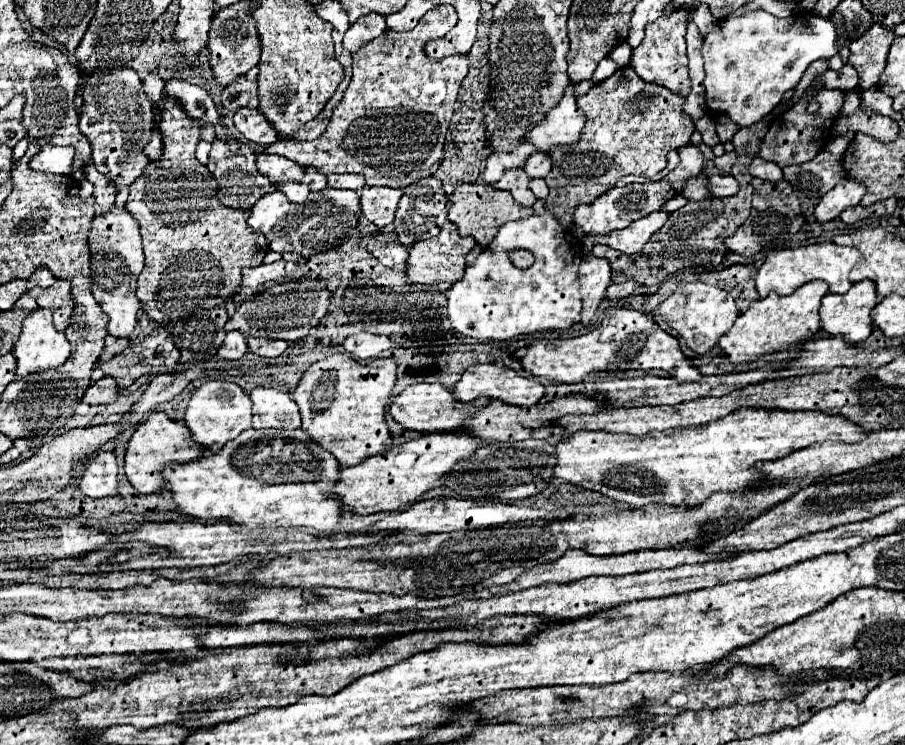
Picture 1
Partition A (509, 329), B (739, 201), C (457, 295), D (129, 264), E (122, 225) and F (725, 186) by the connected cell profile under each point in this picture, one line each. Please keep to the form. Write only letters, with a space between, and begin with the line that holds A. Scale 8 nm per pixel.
A C
B
D E
F

